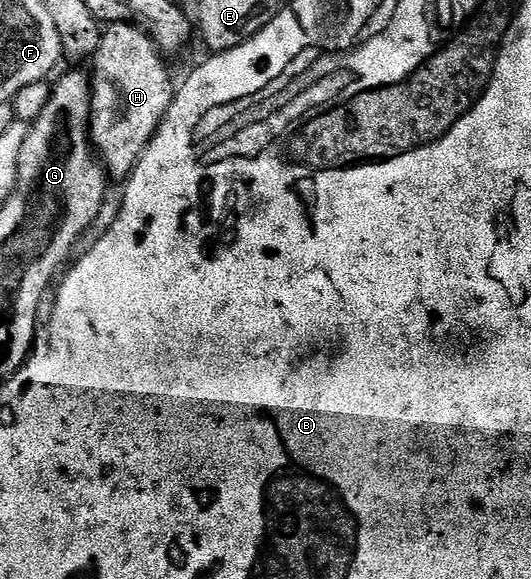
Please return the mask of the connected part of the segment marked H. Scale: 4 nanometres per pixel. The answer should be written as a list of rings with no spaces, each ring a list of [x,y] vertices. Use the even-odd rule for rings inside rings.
[[[131,22],[112,24],[100,35],[89,68],[91,78],[91,146],[112,181],[126,181],[159,129],[175,97],[176,85],[163,65],[155,41]]]

